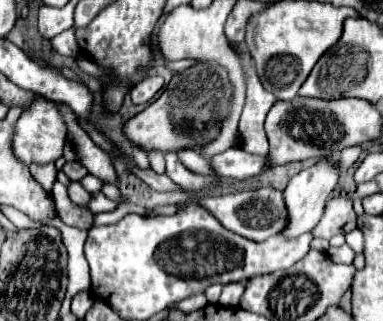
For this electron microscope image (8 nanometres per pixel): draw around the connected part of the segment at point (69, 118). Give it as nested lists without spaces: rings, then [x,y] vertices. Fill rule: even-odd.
[[[57,103],[57,107],[59,107],[59,111],[63,113],[63,117],[65,117],[67,125],[69,125],[67,137],[69,137],[71,143],[77,147],[81,165],[85,165],[87,171],[93,173],[95,177],[99,177],[101,181],[111,183],[111,185],[117,187],[117,173],[115,173],[115,167],[113,167],[111,157],[105,155],[99,147],[95,147],[95,145],[91,143],[89,135],[87,135],[83,129],[79,129],[79,125],[77,125],[77,121],[75,121],[77,115],[75,115],[75,111],[73,111],[71,107],[67,107],[65,103],[63,103],[63,105]]]

